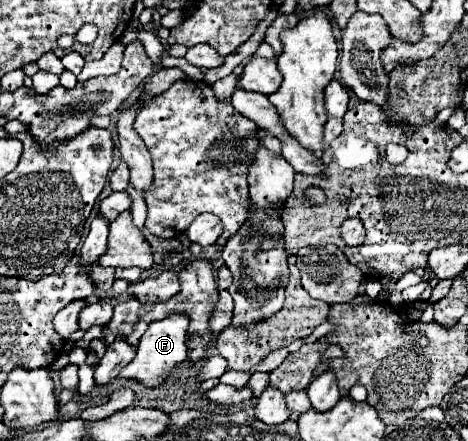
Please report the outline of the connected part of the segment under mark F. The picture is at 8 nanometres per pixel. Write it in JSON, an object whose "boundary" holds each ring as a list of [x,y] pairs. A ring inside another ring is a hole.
{"boundary":[[[168,314],[162,320],[150,322],[146,334],[140,338],[138,352],[134,360],[120,372],[124,378],[136,378],[146,386],[158,386],[162,384],[172,370],[188,358],[188,346],[186,346],[186,334],[188,334],[188,316],[184,314]]]}

